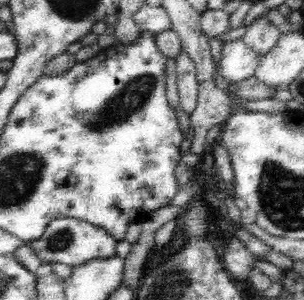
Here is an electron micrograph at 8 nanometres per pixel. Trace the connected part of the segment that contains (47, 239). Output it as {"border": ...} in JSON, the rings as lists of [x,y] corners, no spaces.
{"border":[[[67,217],[53,219],[43,235],[37,241],[31,242],[30,247],[43,264],[49,264],[52,261],[73,267],[92,259],[107,259],[115,256],[117,240],[103,227]]]}

